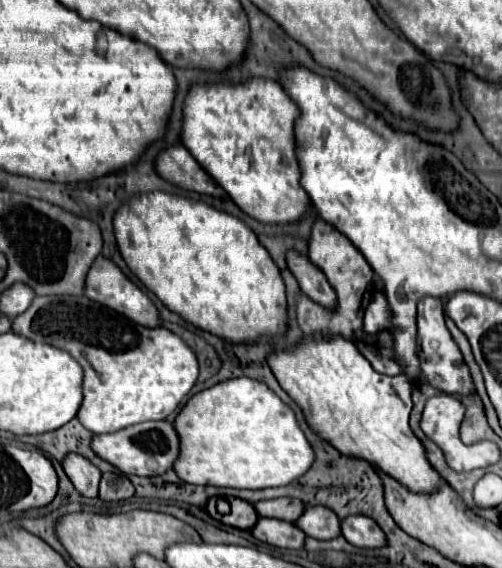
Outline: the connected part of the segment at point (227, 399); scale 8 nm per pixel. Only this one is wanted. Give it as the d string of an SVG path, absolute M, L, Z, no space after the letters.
M249 377L229 379L193 395L177 415L175 425L177 433L181 433L181 457L173 469L183 481L193 485L217 485L235 489L283 487L305 475L315 461L315 451L301 431L293 409L283 403L265 383Z

